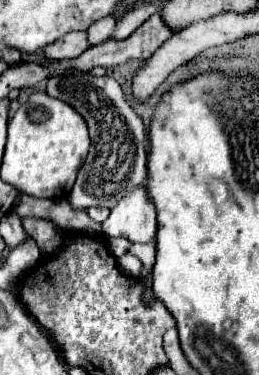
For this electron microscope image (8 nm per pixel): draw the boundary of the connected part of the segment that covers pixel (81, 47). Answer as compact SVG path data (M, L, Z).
M71 31L69 35L63 35L61 39L57 39L57 43L51 43L43 53L45 53L45 59L51 59L51 61L75 59L83 51L87 51L89 45L91 43L87 39L87 31Z

